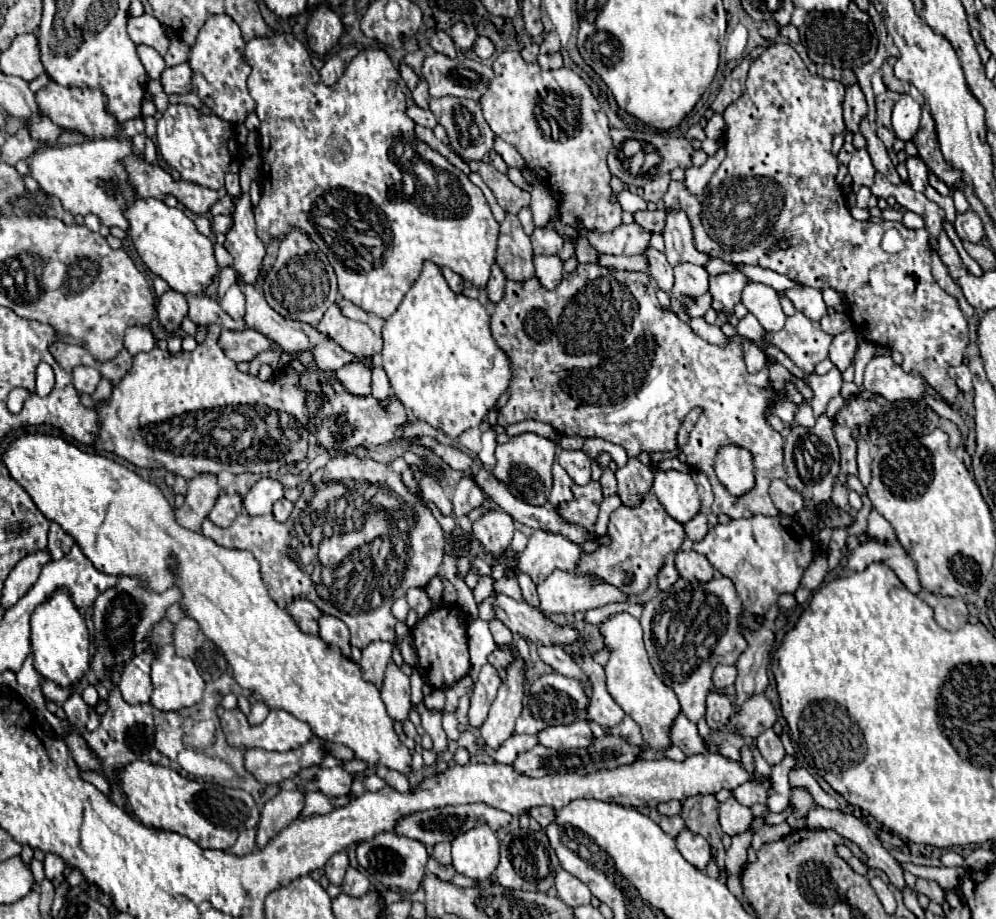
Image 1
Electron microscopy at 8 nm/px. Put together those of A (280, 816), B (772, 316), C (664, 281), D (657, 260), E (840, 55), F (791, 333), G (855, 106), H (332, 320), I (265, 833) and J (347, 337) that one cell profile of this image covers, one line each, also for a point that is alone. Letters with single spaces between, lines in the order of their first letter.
A I
B
C D
E
F
G
H J

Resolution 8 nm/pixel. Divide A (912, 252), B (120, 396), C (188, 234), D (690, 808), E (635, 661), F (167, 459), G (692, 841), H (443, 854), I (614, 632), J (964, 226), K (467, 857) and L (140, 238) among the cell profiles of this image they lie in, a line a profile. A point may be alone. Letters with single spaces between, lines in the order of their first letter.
A
B F
C L
D
E I
G
H
J
K

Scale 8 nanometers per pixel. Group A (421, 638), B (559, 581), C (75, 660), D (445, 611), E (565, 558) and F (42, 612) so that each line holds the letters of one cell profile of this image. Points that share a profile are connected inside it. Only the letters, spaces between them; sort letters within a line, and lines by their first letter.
A D
B
C F
E

